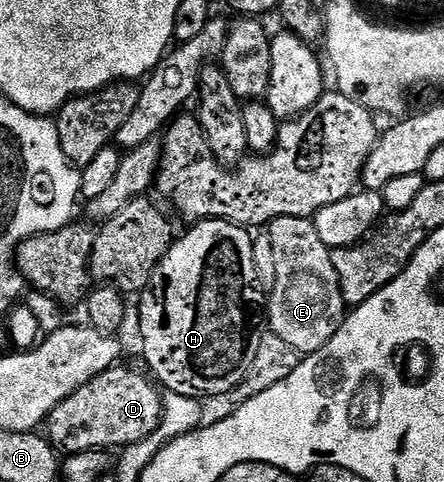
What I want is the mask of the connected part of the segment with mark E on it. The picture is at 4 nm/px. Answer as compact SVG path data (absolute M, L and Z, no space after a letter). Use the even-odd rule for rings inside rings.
M279 217L274 219L266 229L270 243L274 243L274 271L276 283L271 286L266 297L266 325L275 332L283 342L296 349L298 354L307 355L318 351L340 330L340 324L346 316L346 306L338 283L338 271L334 271L332 250L318 239L314 223L307 217Z

